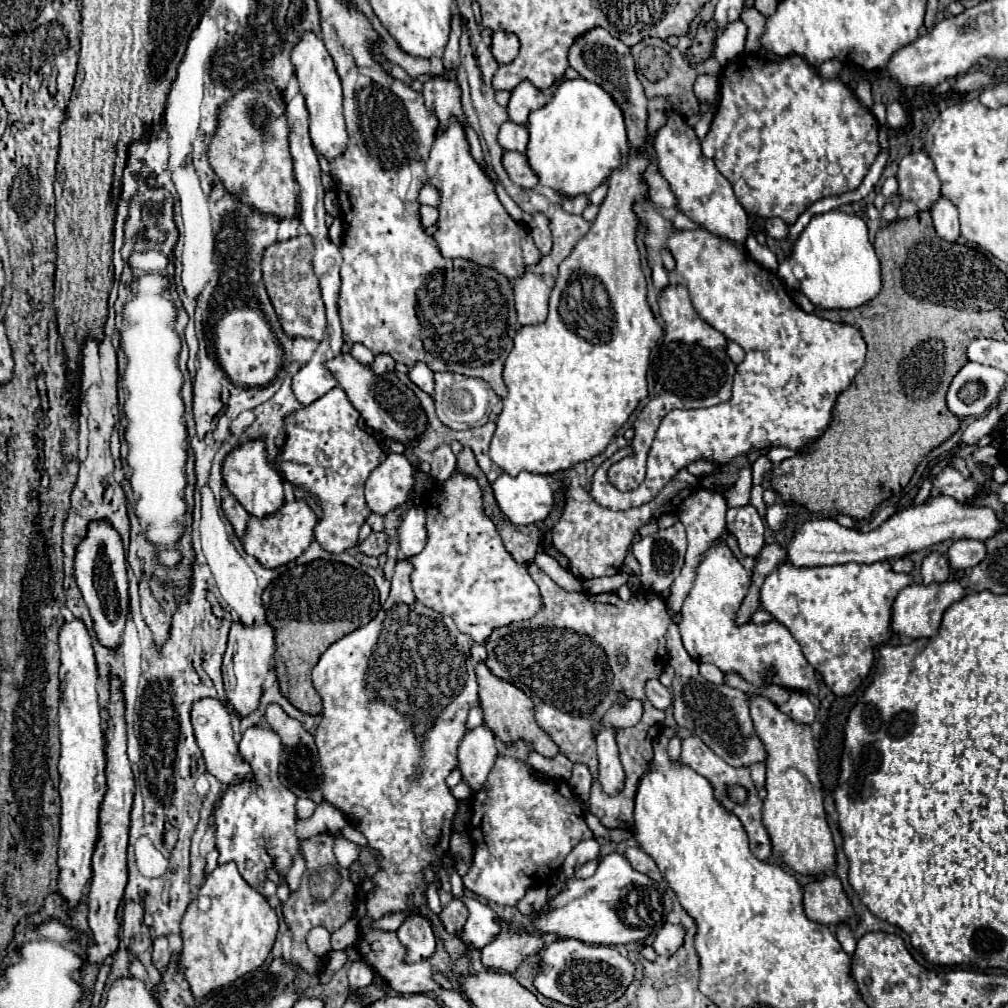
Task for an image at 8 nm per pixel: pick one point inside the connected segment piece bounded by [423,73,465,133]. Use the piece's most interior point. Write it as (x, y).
(443, 96)

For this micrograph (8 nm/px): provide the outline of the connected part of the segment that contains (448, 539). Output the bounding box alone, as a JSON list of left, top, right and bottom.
[409,471,541,643]

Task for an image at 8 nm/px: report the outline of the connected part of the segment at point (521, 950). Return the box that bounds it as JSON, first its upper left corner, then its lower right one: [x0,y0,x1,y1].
[481,919,543,973]

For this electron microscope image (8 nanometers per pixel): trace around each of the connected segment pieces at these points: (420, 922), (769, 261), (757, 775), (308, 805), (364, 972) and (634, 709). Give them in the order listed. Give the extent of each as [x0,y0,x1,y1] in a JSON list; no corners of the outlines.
[[397,915,435,963],[745,235,777,271],[749,763,765,791],[295,797,317,819],[349,961,373,987],[601,699,643,727]]

